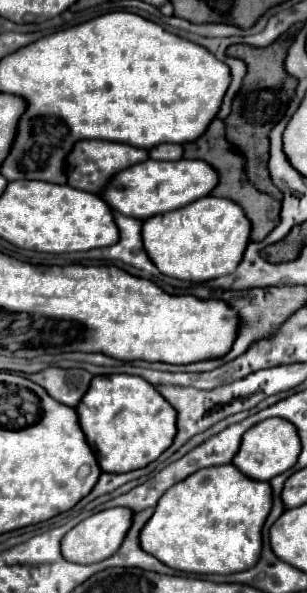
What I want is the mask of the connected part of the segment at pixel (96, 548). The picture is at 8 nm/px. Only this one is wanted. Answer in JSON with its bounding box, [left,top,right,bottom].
[61,507,133,563]

